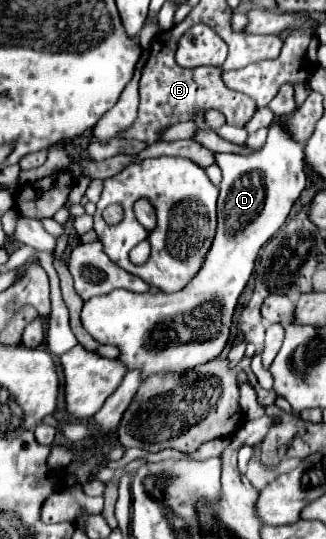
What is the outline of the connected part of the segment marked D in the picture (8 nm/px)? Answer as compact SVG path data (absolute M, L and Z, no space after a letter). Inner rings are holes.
M278 123L270 125L270 137L258 153L254 155L216 153L216 163L222 169L222 183L220 183L220 197L218 197L218 225L216 225L214 245L210 245L210 253L206 253L198 275L194 275L190 283L178 293L158 291L156 295L152 295L152 293L132 293L126 289L116 289L108 295L94 297L84 303L84 309L82 309L84 329L98 343L110 343L118 347L120 351L118 361L122 361L128 371L134 371L134 369L140 371L142 379L154 373L192 371L220 357L230 337L230 325L232 325L238 297L252 275L258 251L284 225L292 205L296 203L302 189L306 187L304 145L294 141L290 133L284 131L282 125Z

